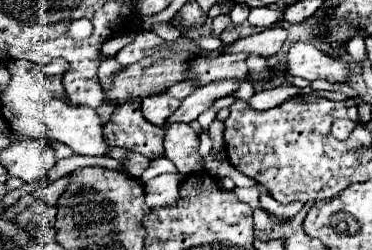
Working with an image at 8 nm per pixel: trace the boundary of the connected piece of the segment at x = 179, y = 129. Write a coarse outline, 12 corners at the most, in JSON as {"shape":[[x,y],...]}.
{"shape":[[186,123],[166,129],[164,155],[180,175],[202,159],[198,135]]}

